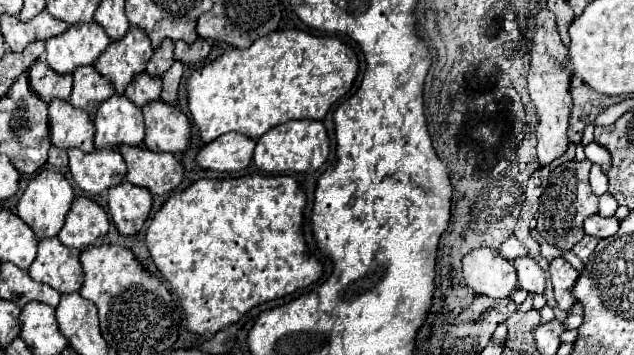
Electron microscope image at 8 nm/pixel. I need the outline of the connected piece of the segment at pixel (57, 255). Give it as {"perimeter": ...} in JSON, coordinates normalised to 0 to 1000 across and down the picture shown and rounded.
{"perimeter":[[[88,668],[60,679],[60,718],[44,769],[54,792],[73,797],[95,825],[123,820],[129,803],[126,707],[101,696]]]}

